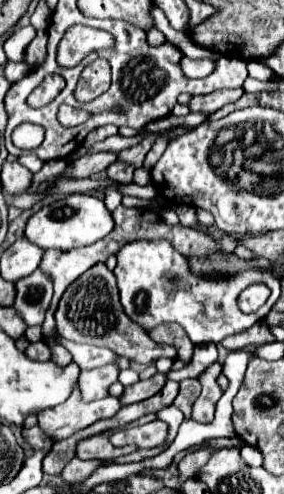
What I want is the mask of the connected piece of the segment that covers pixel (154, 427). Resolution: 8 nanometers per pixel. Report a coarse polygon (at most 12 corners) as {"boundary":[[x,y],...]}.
{"boundary":[[155,420],[145,426],[115,430],[113,446],[161,446],[167,424]]}

